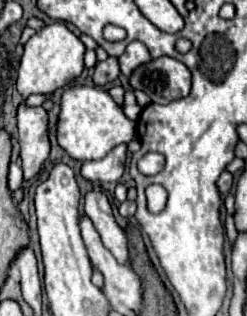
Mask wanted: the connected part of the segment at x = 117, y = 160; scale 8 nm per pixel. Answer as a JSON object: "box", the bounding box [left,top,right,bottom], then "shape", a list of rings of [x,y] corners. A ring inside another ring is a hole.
{"box":[80,144,126,182],"shape":[[[126,144],[116,146],[108,156],[92,162],[82,162],[80,174],[84,180],[90,182],[118,182],[124,174],[124,162],[126,162]]]}

